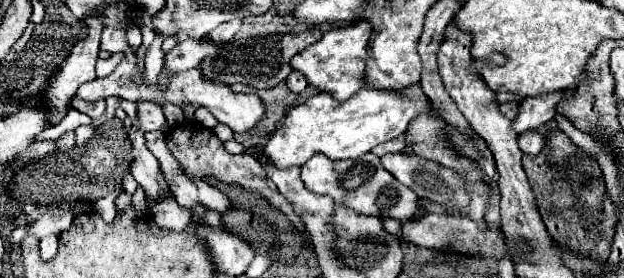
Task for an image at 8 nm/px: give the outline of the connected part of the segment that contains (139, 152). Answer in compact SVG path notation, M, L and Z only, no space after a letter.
M133 131L129 133L131 145L133 145L133 161L131 161L131 173L135 181L145 189L147 197L159 199L163 195L161 187L157 185L157 173L159 173L159 163L153 157L153 153L147 149L143 131Z

